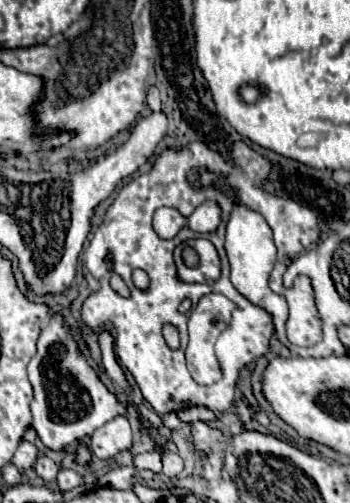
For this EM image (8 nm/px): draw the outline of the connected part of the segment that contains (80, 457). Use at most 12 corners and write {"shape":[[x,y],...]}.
{"shape":[[85,443],[77,445],[75,461],[91,465],[91,451]]}

